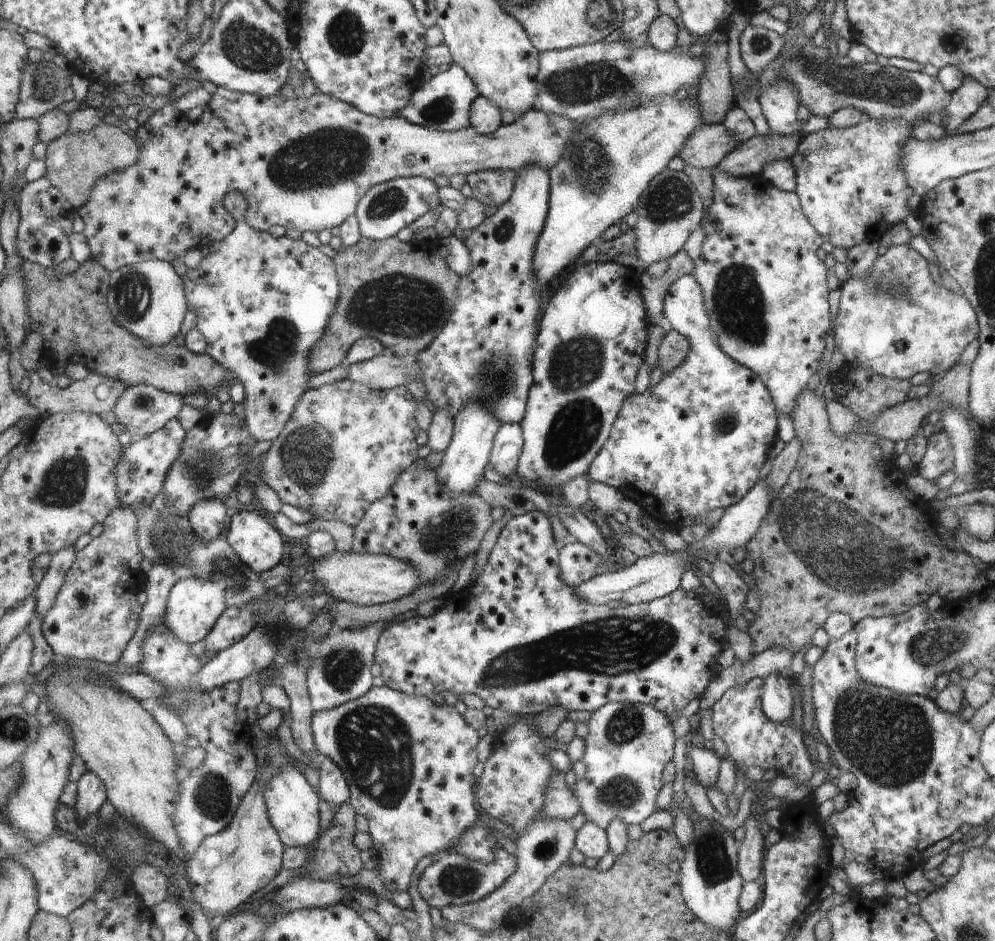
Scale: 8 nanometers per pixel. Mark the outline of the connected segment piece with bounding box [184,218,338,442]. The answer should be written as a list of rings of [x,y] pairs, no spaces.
[[[238,218],[238,227],[230,237],[214,244],[210,254],[202,260],[200,266],[196,269],[189,269],[184,275],[185,288],[187,291],[188,303],[191,310],[194,310],[199,317],[197,330],[200,330],[204,337],[208,340],[209,348],[207,354],[210,354],[217,362],[220,362],[232,376],[234,380],[238,380],[244,388],[246,401],[243,403],[245,414],[244,418],[246,428],[250,434],[254,436],[256,442],[274,441],[286,428],[290,418],[294,415],[298,402],[304,396],[306,390],[306,382],[314,376],[312,368],[310,368],[310,352],[314,348],[314,344],[322,339],[325,334],[326,326],[330,316],[334,314],[334,308],[338,301],[338,278],[336,278],[337,270],[334,270],[332,259],[326,258],[318,248],[310,248],[302,240],[292,240],[288,236],[282,238],[273,238],[268,232],[258,231],[245,222],[244,218]]]

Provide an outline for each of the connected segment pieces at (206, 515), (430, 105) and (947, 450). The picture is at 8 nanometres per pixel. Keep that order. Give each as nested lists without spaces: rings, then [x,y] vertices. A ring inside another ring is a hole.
[[[204,499],[191,513],[191,522],[196,534],[204,541],[218,539],[226,528],[228,506],[222,499]]]
[[[452,63],[446,72],[436,74],[428,83],[421,84],[413,93],[408,106],[398,117],[408,120],[411,124],[421,125],[436,131],[458,131],[472,126],[470,112],[474,100],[480,97],[477,84],[460,65]]]
[[[937,431],[927,439],[927,448],[922,461],[915,466],[916,474],[928,481],[938,480],[948,469],[956,466],[954,448],[948,434]]]

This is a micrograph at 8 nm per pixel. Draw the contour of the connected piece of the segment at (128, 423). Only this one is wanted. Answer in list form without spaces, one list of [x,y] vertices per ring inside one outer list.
[[[142,384],[130,387],[122,396],[114,412],[117,421],[125,425],[131,435],[146,436],[146,434],[152,435],[162,430],[172,420],[179,418],[184,406],[184,400],[180,395],[159,390],[153,385]]]

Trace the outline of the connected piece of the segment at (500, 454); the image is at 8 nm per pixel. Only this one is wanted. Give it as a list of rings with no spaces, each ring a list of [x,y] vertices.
[[[502,423],[494,440],[489,464],[503,477],[504,481],[517,470],[523,448],[522,430],[518,423]]]

